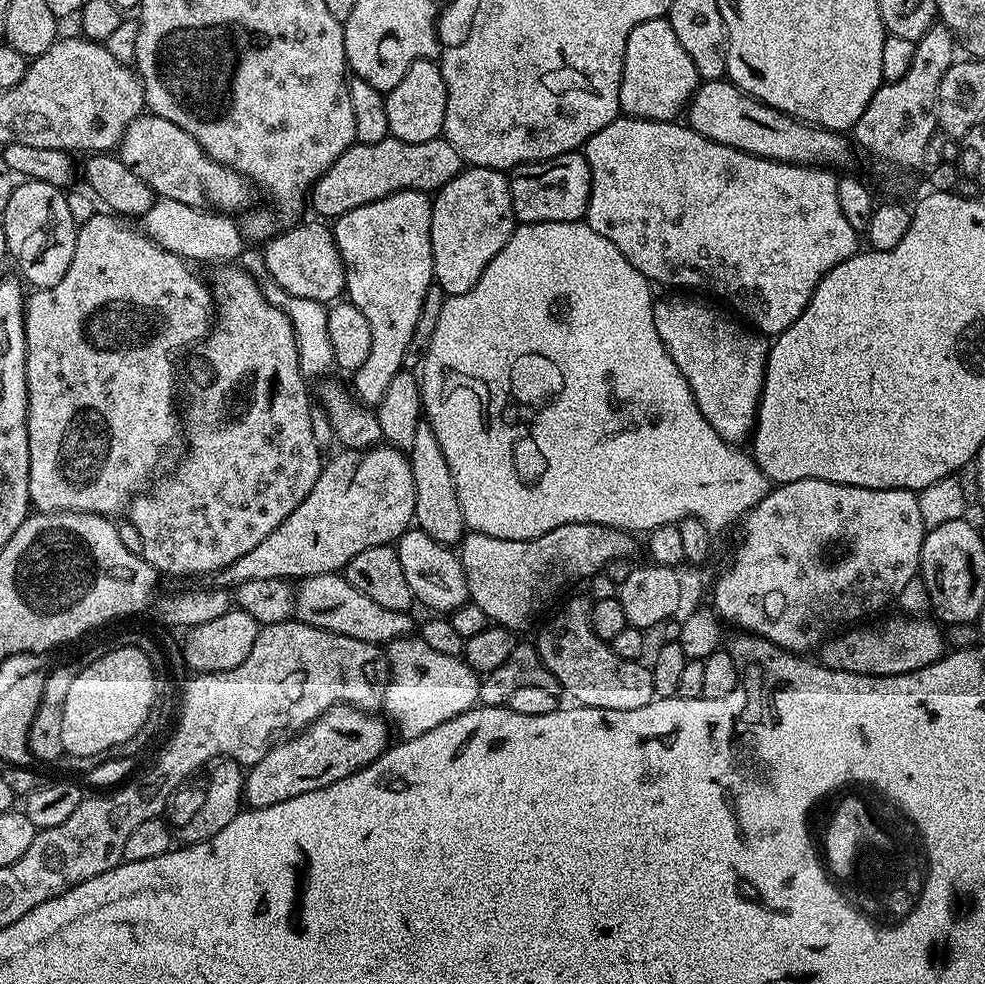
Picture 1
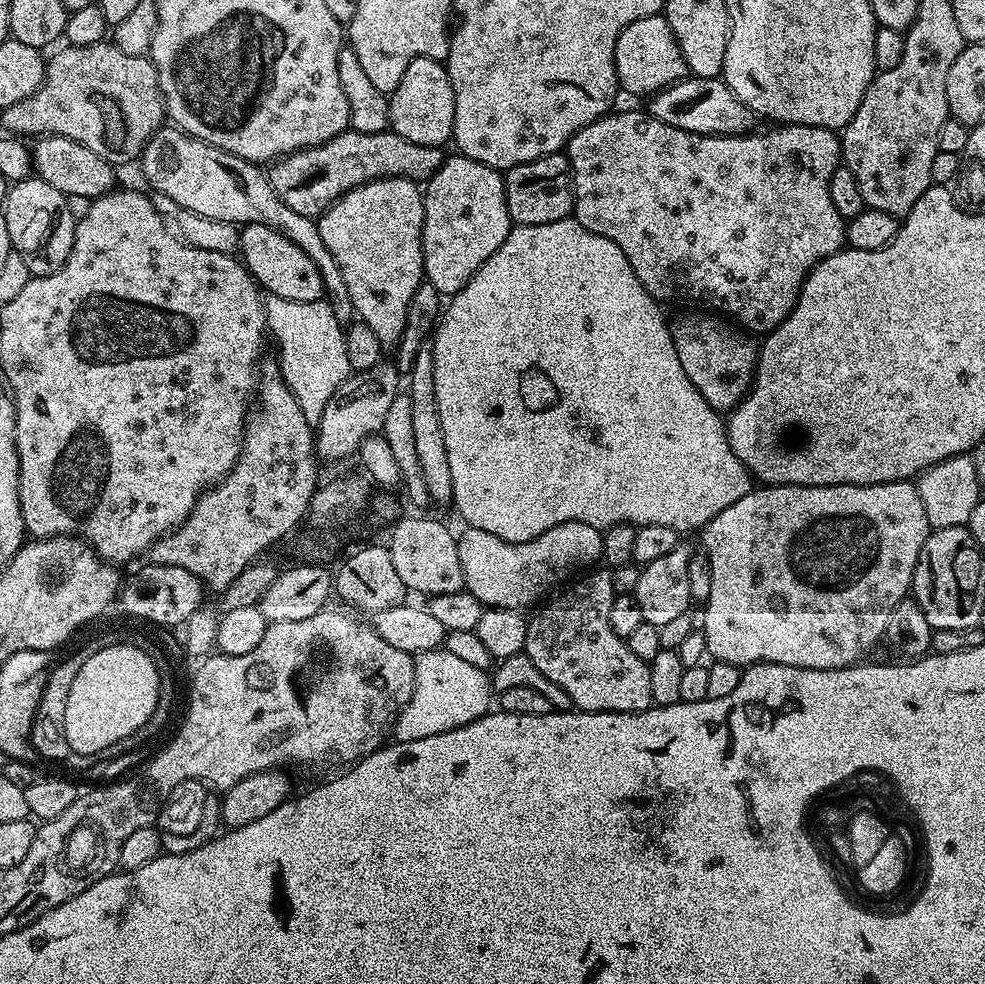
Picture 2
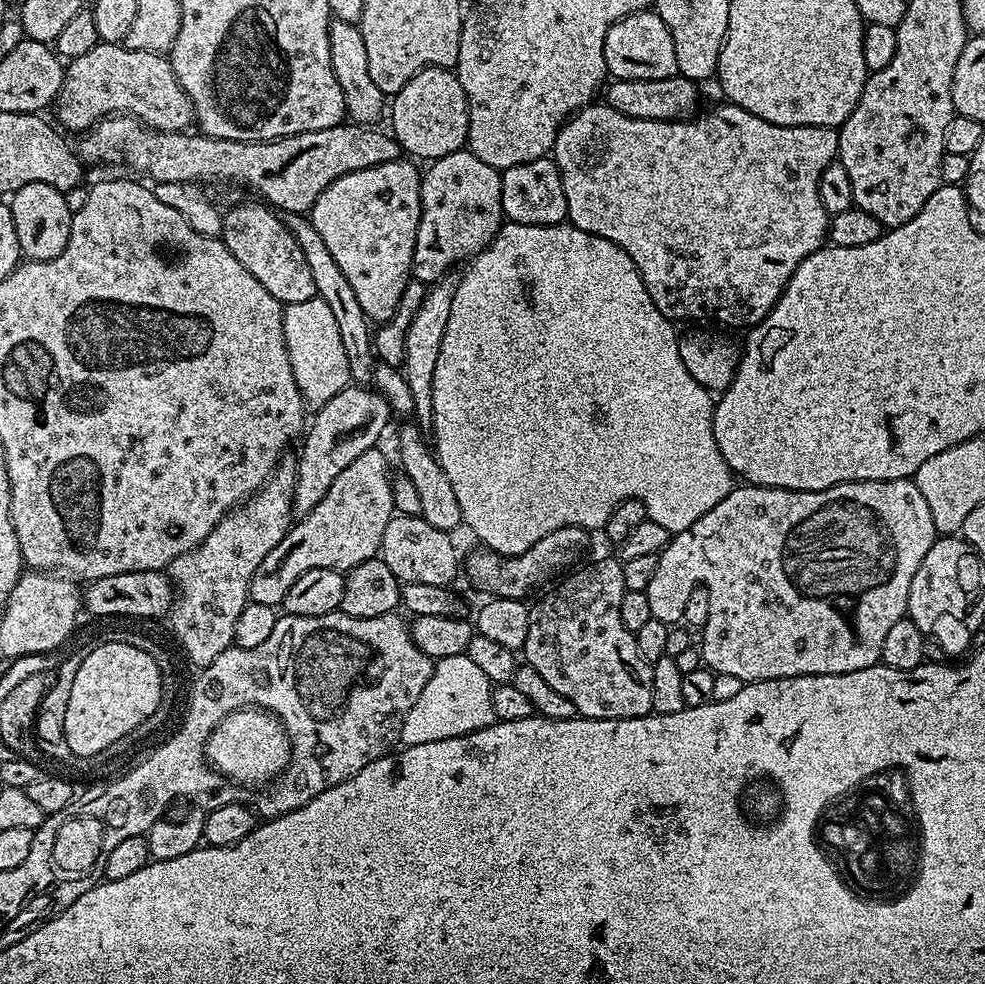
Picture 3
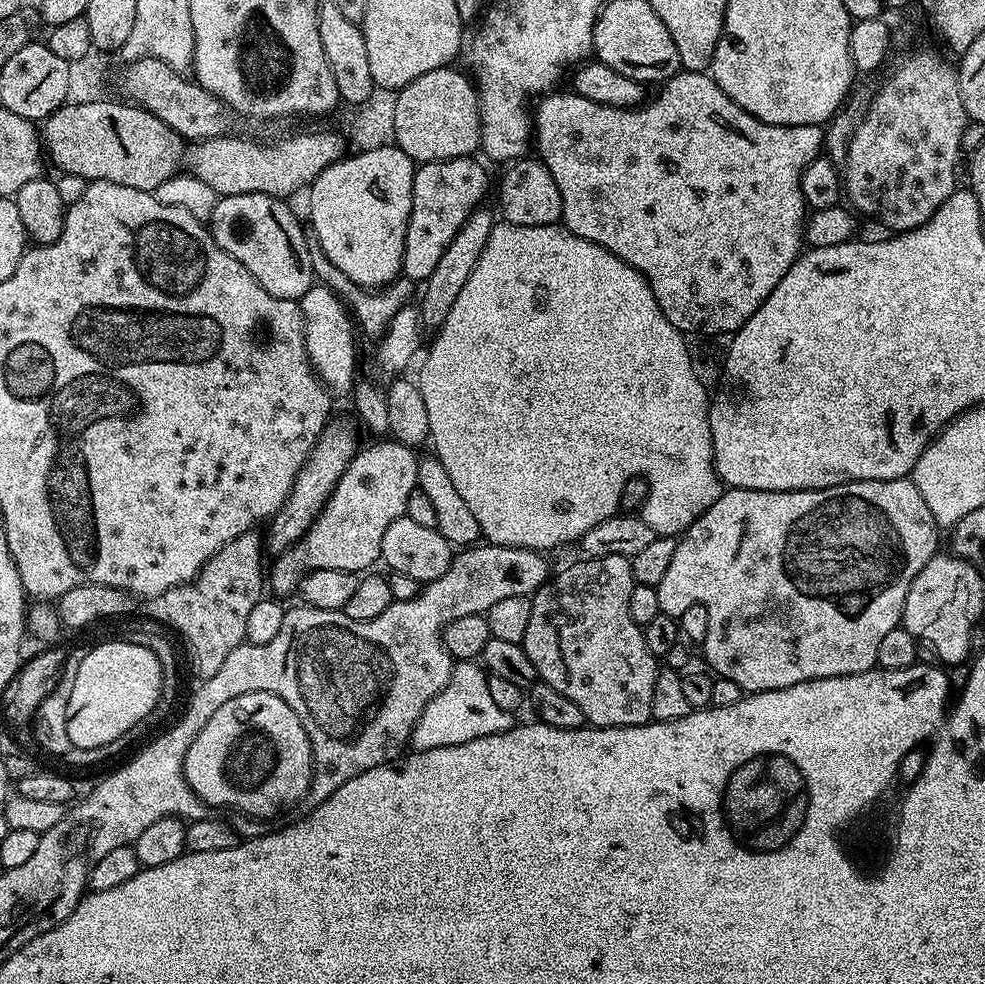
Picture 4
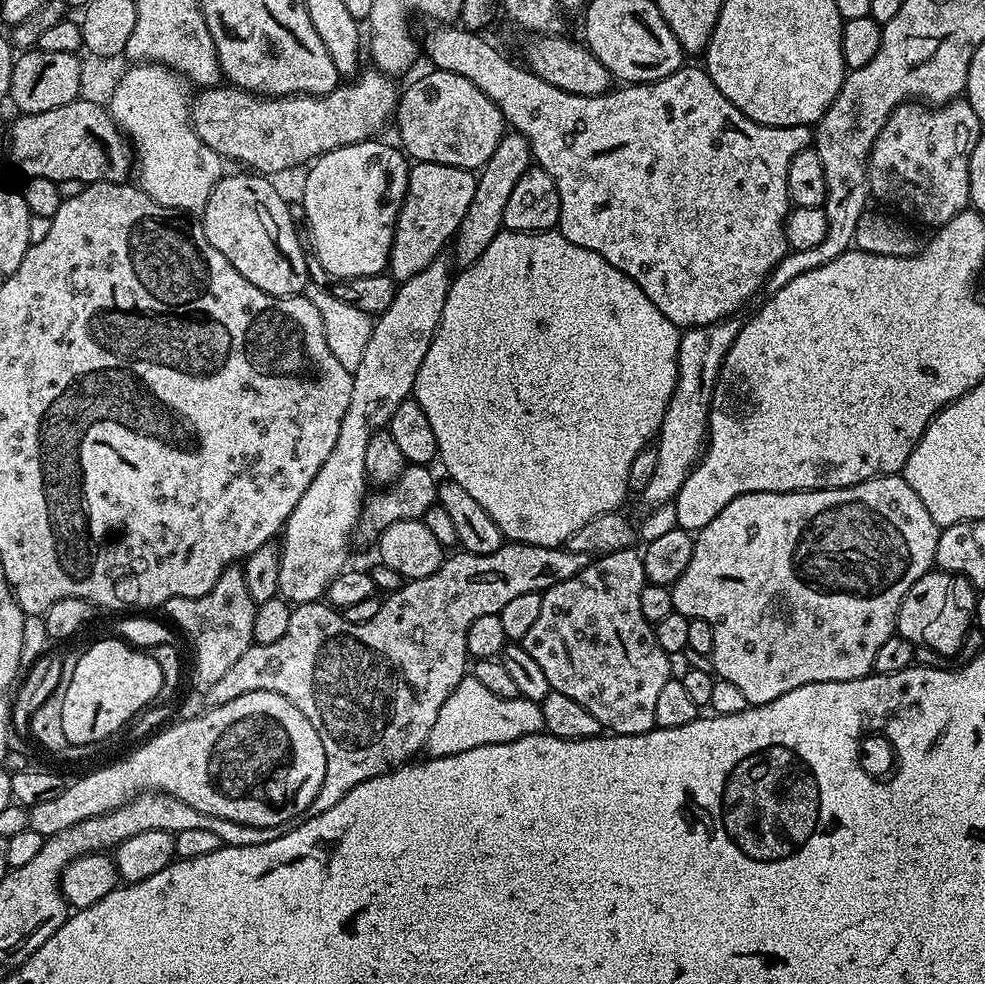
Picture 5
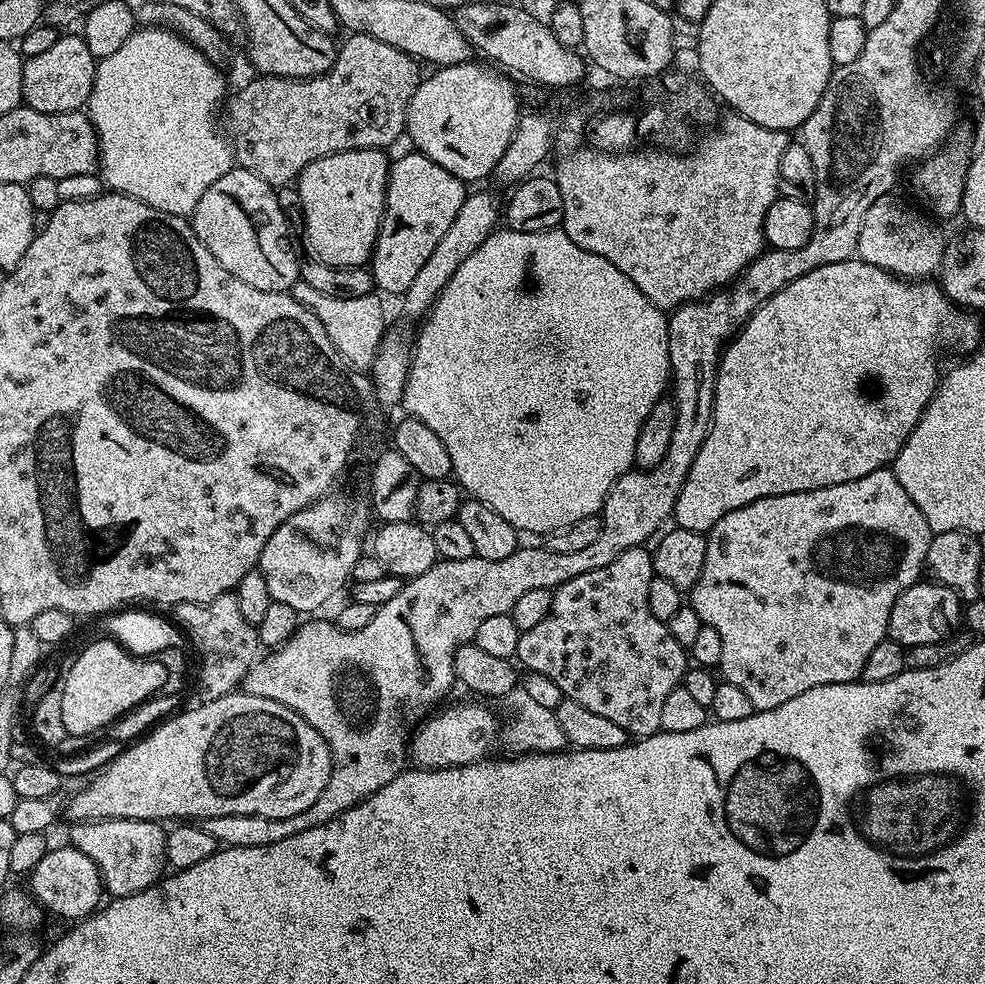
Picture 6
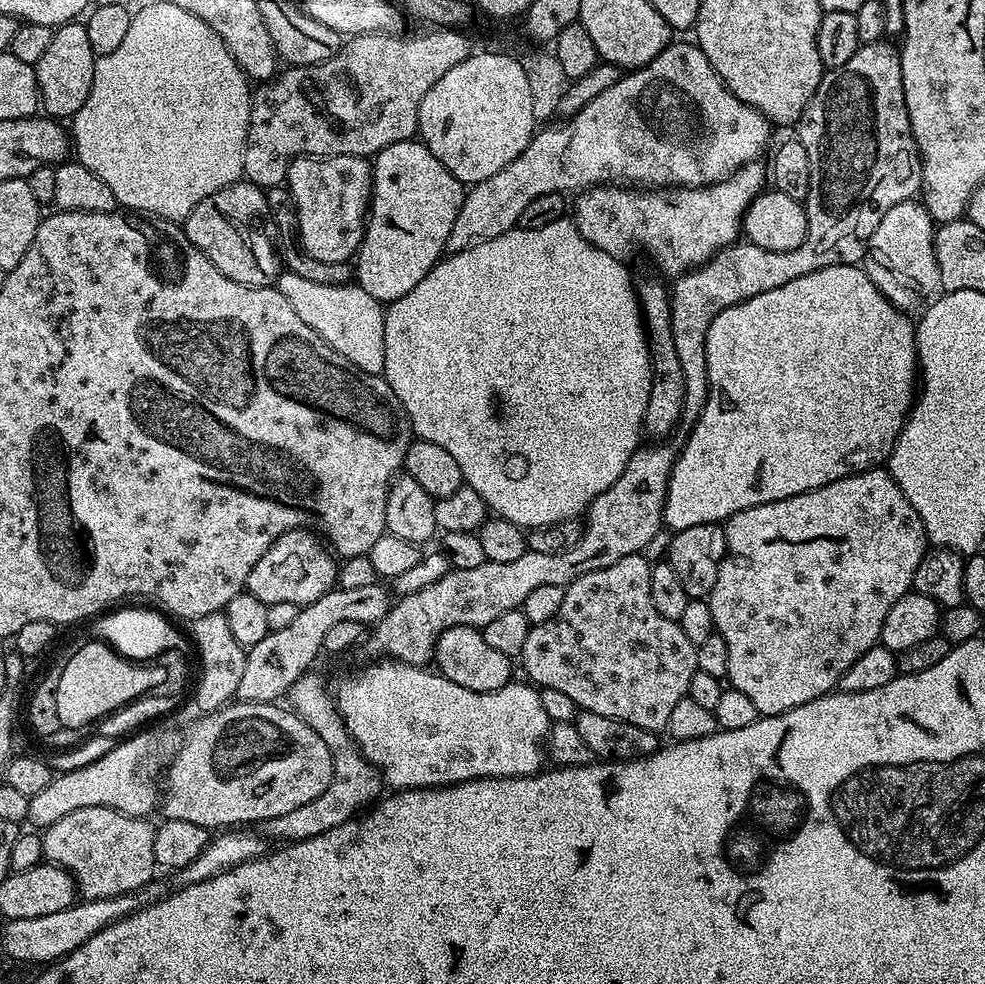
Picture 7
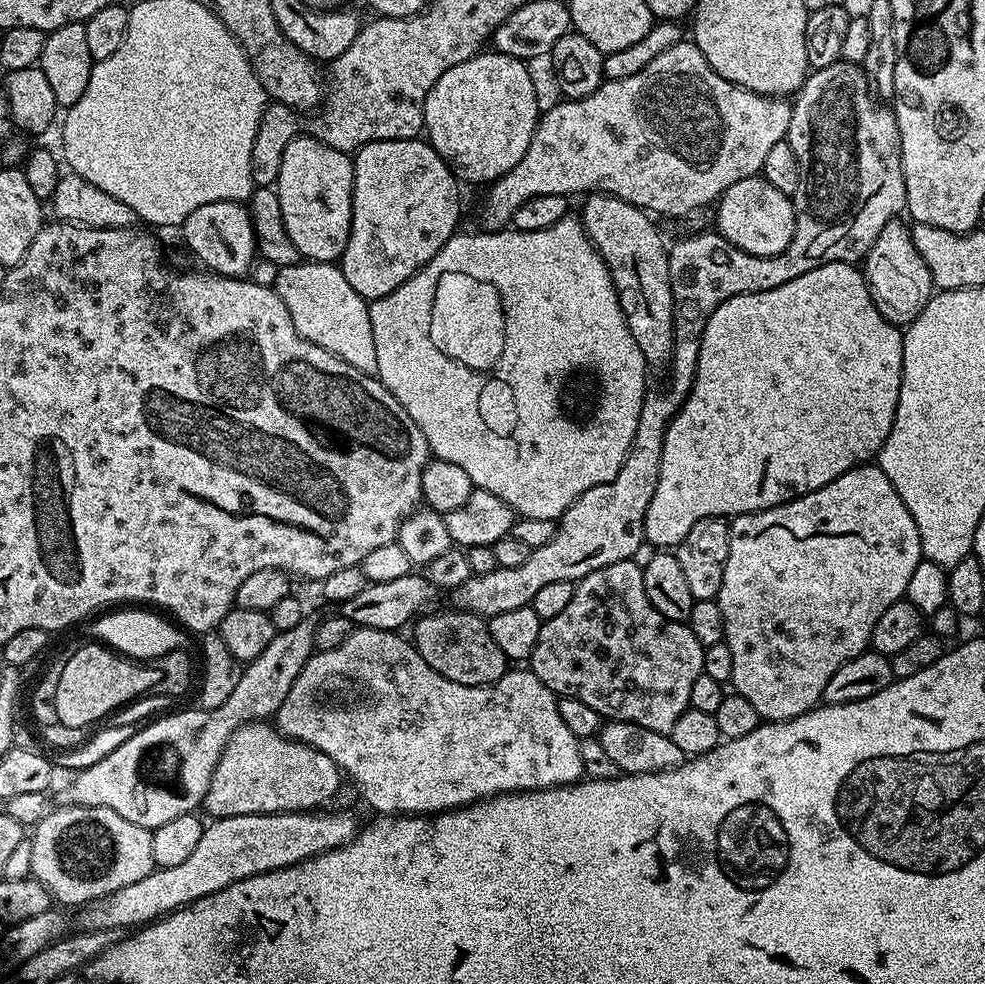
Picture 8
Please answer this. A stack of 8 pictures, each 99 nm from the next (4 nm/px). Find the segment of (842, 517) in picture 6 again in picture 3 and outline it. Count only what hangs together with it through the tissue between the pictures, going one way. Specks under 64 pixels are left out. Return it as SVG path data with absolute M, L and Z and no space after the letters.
M912 478L907 480L855 480L849 484L830 486L826 490L818 490L817 492L795 492L794 490L786 490L785 488L761 488L759 486L736 486L733 487L730 494L726 494L726 498L722 498L722 502L718 502L718 506L714 506L714 510L706 510L706 514L702 514L702 518L698 518L698 522L694 522L694 526L675 533L669 539L667 546L664 547L664 551L659 553L656 559L654 578L650 578L650 586L647 590L648 597L650 598L650 614L652 615L652 619L658 622L666 622L669 626L676 626L676 623L679 625L684 619L686 601L690 598L690 594L696 588L703 586L710 594L710 602L713 609L718 610L718 620L720 616L720 636L724 639L724 665L722 665L722 671L726 674L734 674L734 678L745 682L754 680L781 680L782 678L794 678L795 676L850 674L854 670L866 670L880 663L882 642L886 638L886 633L890 631L890 626L894 626L894 622L905 619L908 610L910 582L914 582L914 574L918 574L918 566L922 566L922 558L926 558L926 553L930 551L930 546L934 546L936 539L938 539L938 533L934 526L934 518L930 518L930 506L926 506L926 498L922 498L922 490L918 490L915 479Z

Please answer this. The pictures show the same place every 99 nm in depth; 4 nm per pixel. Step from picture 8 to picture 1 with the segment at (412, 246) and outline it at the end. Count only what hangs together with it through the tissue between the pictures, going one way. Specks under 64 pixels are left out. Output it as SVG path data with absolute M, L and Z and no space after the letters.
M465 167L446 186L432 196L432 217L430 218L430 246L432 247L432 275L434 283L442 286L445 297L466 294L482 278L482 270L506 246L518 221L512 209L508 176L494 168Z

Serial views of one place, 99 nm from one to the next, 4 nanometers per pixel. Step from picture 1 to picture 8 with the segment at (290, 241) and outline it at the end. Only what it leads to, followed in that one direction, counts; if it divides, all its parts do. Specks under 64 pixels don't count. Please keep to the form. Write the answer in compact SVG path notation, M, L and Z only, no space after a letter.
M241 201L210 202L206 206L198 206L194 214L185 218L184 244L201 260L205 269L221 276L244 278L252 268L252 259L257 259L256 235L252 229L252 219L247 207Z

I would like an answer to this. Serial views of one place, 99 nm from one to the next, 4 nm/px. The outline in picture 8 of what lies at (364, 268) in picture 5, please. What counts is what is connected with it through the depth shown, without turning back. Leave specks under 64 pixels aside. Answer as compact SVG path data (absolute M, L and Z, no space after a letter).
M311 134L295 136L282 154L274 187L282 202L286 234L305 261L326 264L344 255L352 225L352 162L349 153L334 150Z

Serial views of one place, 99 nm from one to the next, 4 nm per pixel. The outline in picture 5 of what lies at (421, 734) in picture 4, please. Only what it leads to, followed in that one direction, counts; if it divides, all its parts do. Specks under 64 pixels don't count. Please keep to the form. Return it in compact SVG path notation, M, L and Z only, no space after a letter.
M468 674L462 682L458 682L458 686L454 686L454 694L442 702L442 710L438 710L434 726L430 726L424 748L429 757L453 756L462 754L462 750L474 750L474 746L514 742L523 736L532 736L535 732L544 732L542 710L537 701L525 700L521 695L509 700L498 698L498 694L490 694L482 682Z

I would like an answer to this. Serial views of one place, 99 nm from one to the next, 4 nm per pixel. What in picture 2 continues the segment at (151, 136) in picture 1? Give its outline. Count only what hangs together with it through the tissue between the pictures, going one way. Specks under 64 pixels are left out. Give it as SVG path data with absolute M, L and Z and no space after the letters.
M161 126L144 144L144 150L138 157L138 165L148 179L149 189L158 194L166 194L166 198L178 202L186 210L194 210L194 214L202 214L202 218L214 218L218 222L243 226L245 224L261 224L278 230L314 266L318 266L318 274L322 274L322 286L328 305L334 310L334 318L347 326L353 323L354 313L350 302L350 290L346 290L346 281L342 279L342 270L338 270L338 262L334 262L334 254L326 250L326 242L322 242L320 225L306 214L297 214L274 194L274 186L270 186L267 171L251 160L243 160L213 144L207 144L181 132L175 126Z

